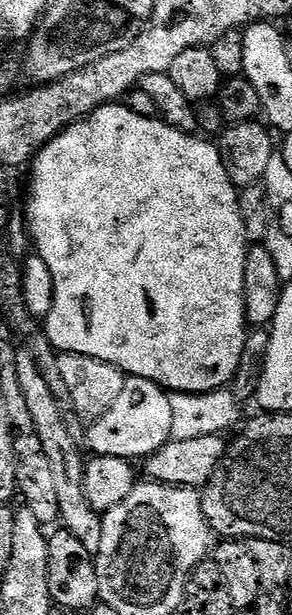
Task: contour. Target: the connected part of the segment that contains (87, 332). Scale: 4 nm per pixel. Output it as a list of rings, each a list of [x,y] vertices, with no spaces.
[[[108,104],[98,106],[93,113],[87,115],[86,118],[80,118],[71,126],[67,126],[57,137],[44,146],[38,154],[35,155],[30,163],[31,170],[31,191],[27,194],[27,214],[25,213],[25,221],[29,231],[29,237],[33,243],[33,250],[38,261],[43,262],[47,266],[52,276],[53,300],[51,311],[47,313],[45,319],[45,335],[51,342],[52,348],[56,352],[65,354],[80,354],[81,356],[89,356],[97,360],[105,360],[109,364],[113,364],[118,370],[122,370],[124,375],[133,378],[144,378],[153,384],[163,387],[168,392],[177,394],[201,394],[213,393],[215,390],[221,390],[230,387],[231,380],[237,370],[237,364],[241,362],[241,352],[245,348],[245,340],[247,339],[248,324],[247,313],[243,307],[243,281],[245,280],[245,256],[247,255],[249,246],[243,237],[243,225],[241,224],[241,216],[239,215],[239,196],[236,187],[231,185],[227,179],[227,173],[223,167],[223,158],[219,154],[218,145],[202,142],[199,136],[195,134],[182,134],[180,130],[174,130],[172,126],[168,126],[166,122],[158,117],[147,117],[138,115],[130,110],[124,104]]]

